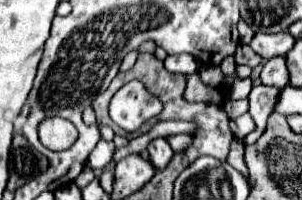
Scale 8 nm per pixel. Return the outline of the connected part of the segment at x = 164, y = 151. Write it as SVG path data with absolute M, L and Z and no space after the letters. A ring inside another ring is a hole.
M154 139L150 145L148 145L148 153L150 153L150 163L158 169L158 171L162 171L166 165L168 165L168 161L172 159L172 155L174 155L174 151L170 149L170 145L166 143L166 139Z

